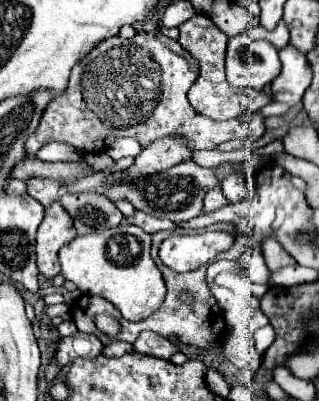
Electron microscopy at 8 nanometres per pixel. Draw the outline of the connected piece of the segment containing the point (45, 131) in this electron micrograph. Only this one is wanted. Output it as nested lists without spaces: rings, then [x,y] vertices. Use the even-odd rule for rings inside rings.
[[[160,31],[156,33],[136,33],[132,39],[122,39],[122,37],[112,37],[108,41],[102,41],[94,51],[86,55],[86,59],[78,61],[70,73],[70,85],[66,91],[56,95],[52,99],[40,119],[40,125],[36,127],[34,135],[26,141],[26,155],[36,157],[38,149],[44,147],[50,141],[60,141],[76,147],[82,153],[98,153],[106,151],[114,139],[120,137],[132,137],[140,143],[140,147],[148,147],[150,143],[170,137],[170,135],[180,135],[190,143],[194,149],[214,149],[216,145],[230,141],[230,139],[248,139],[258,141],[264,133],[264,119],[256,115],[250,125],[240,123],[240,119],[228,119],[228,121],[214,121],[206,115],[200,115],[194,111],[186,99],[188,89],[192,87],[192,81],[198,77],[198,61],[188,55],[180,47],[178,41],[168,39]]]

